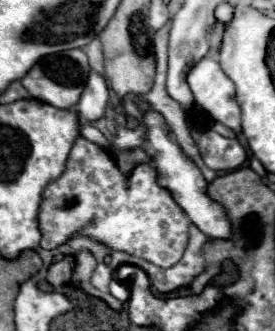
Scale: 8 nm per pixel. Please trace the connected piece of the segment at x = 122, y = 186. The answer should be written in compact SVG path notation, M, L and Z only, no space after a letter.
M77 137L65 171L43 191L37 215L41 247L55 249L71 237L89 237L111 251L123 251L165 269L179 263L189 239L189 217L177 207L169 191L157 185L149 165L135 165L129 175L123 175L107 151L85 137Z

